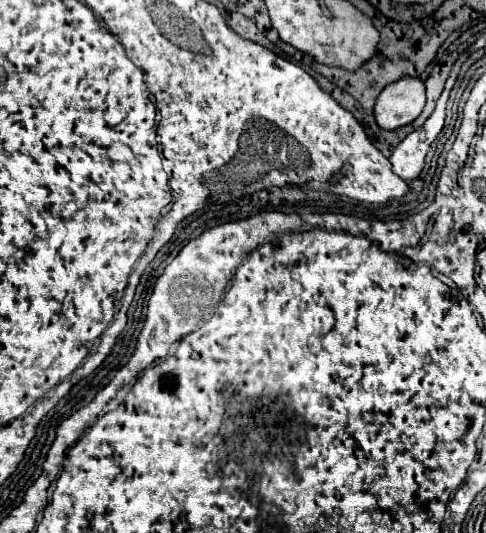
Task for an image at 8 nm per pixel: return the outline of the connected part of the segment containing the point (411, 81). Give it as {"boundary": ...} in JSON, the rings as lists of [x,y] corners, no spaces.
{"boundary":[[[403,76],[395,84],[381,90],[375,112],[377,126],[383,130],[397,130],[411,124],[425,106],[425,84],[419,78]]]}

